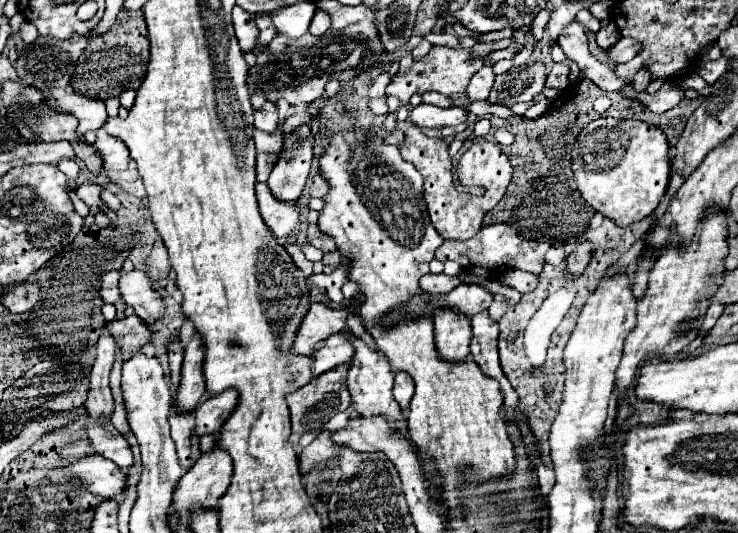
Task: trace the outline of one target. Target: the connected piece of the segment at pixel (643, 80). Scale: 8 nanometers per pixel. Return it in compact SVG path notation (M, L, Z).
M643 69L635 75L634 81L631 84L636 91L643 92L651 81L653 81L653 79L650 71L648 71L648 69Z

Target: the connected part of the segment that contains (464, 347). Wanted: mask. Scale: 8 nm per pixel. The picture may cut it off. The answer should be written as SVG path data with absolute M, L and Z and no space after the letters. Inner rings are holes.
M436 311L434 341L440 359L448 363L464 363L470 359L470 319L454 311Z

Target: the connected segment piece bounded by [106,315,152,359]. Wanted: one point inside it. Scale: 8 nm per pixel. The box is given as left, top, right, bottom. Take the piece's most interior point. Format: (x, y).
(131, 333)

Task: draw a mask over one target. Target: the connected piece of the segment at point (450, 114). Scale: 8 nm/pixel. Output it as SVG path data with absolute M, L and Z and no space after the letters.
M418 105L410 111L410 121L418 127L448 127L458 125L466 117L466 111L460 107L440 109L434 105Z

